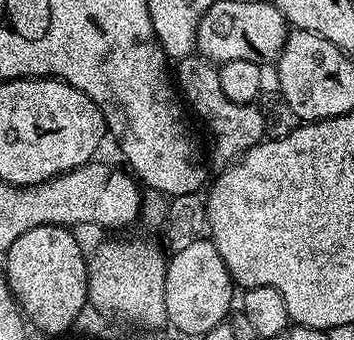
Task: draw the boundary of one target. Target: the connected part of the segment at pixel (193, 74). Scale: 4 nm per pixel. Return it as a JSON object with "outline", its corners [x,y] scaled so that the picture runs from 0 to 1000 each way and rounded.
{"outline":[[[542,156],[503,176],[497,197],[506,200],[492,200],[492,241],[523,303],[528,288],[525,312],[551,324],[554,344],[573,359],[573,374],[596,406],[596,468],[610,479],[610,494],[627,497],[661,479],[695,444],[746,418],[757,394],[751,344],[729,326],[720,303],[672,303],[636,285],[624,265],[619,197],[610,188],[559,156]]]}

